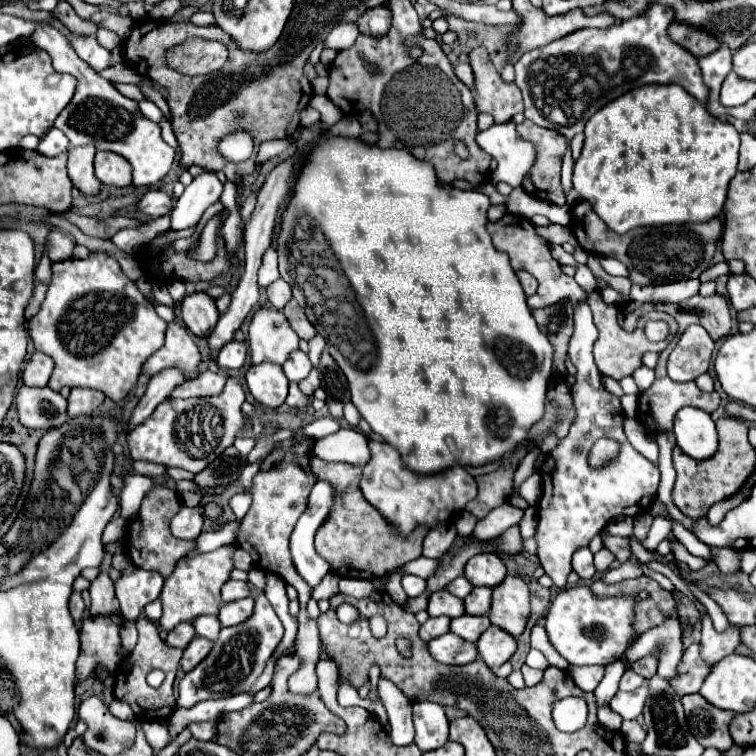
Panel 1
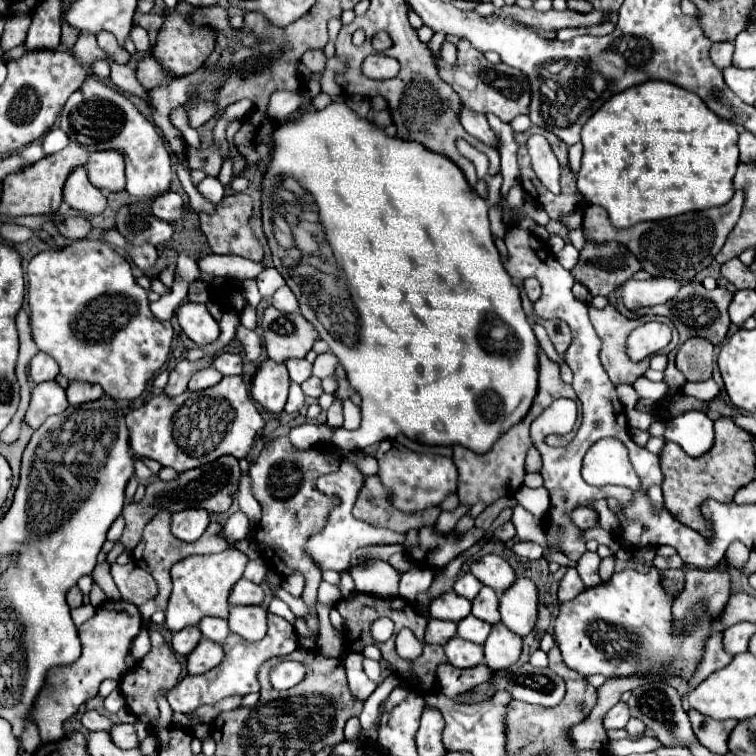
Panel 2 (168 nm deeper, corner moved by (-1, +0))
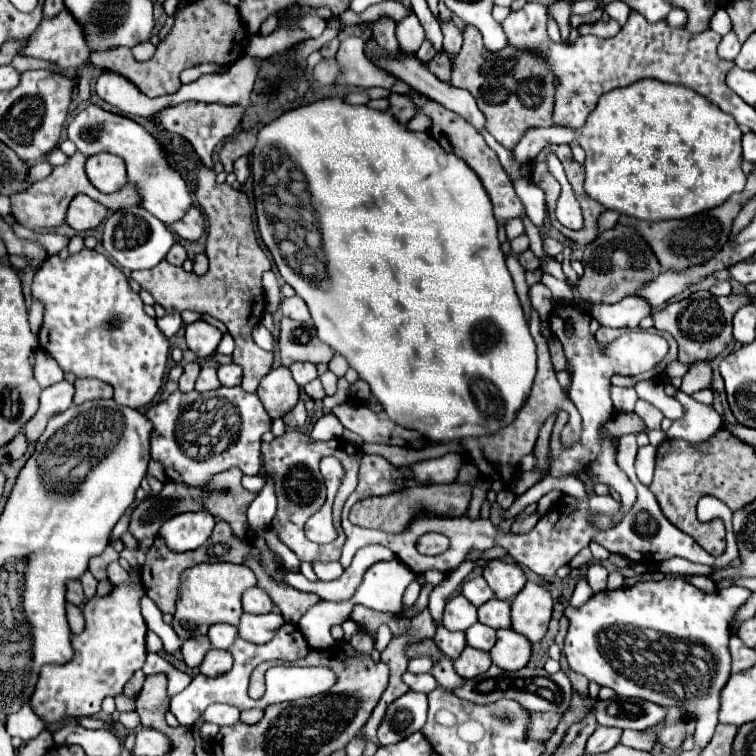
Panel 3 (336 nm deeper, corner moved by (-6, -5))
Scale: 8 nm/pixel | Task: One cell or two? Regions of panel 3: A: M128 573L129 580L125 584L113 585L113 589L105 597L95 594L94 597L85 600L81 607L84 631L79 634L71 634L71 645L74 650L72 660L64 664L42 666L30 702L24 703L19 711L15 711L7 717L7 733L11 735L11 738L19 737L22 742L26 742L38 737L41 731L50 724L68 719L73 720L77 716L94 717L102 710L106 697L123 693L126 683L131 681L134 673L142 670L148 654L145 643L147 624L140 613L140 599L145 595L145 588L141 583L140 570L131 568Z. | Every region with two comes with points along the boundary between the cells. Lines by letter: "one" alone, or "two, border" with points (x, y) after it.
A: two, border (29, 703), (32, 710), (47, 725)

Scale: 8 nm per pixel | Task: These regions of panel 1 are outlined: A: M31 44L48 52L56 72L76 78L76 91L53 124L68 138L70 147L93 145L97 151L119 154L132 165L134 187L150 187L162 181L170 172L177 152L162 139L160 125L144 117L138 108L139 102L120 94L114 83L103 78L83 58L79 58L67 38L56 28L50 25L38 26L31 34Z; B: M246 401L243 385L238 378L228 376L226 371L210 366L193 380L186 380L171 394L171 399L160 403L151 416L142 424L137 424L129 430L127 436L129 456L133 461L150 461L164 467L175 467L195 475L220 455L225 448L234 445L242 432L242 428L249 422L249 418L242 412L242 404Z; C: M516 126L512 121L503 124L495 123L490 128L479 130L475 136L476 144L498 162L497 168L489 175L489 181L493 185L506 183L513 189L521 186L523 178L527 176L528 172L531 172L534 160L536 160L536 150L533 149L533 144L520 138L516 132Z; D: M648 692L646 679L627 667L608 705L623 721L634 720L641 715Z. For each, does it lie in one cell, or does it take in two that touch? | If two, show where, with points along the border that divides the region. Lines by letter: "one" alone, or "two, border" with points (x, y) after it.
A: one
B: two, border (229, 376), (221, 391), (215, 395), (185, 398), (173, 397), (171, 399)
C: one
D: two, border (645, 682), (632, 691), (616, 689)

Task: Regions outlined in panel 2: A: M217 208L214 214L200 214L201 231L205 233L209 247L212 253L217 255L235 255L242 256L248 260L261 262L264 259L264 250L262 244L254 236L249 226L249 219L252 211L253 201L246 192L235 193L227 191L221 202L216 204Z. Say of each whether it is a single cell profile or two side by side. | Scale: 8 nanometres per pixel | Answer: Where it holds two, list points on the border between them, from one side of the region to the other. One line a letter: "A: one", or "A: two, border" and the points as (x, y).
A: one

